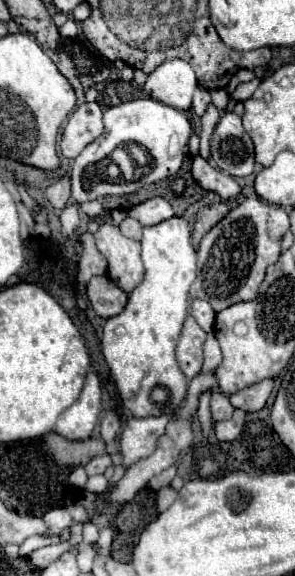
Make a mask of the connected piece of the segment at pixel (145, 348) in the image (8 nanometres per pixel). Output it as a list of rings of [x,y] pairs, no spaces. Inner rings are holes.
[[[170,217],[158,225],[144,227],[142,235],[142,263],[144,263],[144,279],[136,285],[122,313],[110,317],[104,325],[102,335],[102,353],[118,387],[124,409],[128,409],[134,417],[150,417],[150,415],[166,415],[180,407],[186,397],[188,381],[178,367],[176,361],[176,343],[180,337],[182,323],[188,315],[188,289],[196,277],[196,249],[192,247],[192,227],[184,217]],[[164,387],[168,391],[168,401],[164,405],[152,401],[152,389]]]

